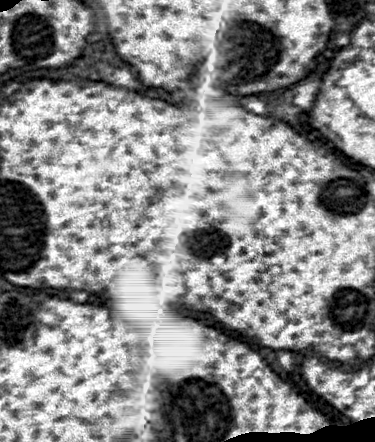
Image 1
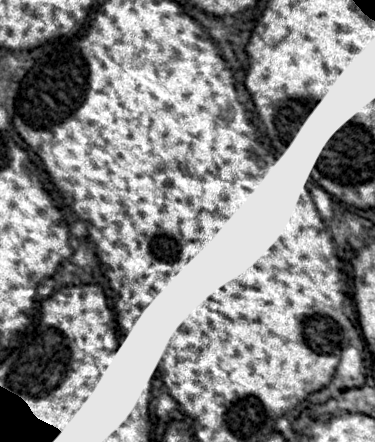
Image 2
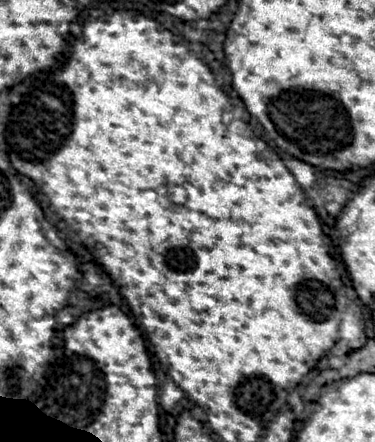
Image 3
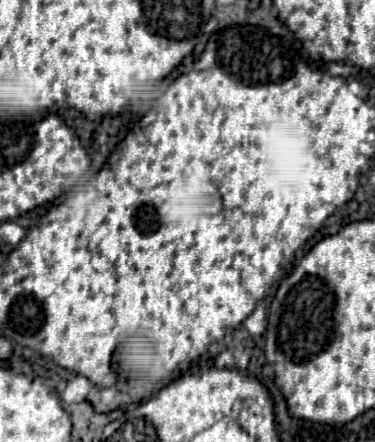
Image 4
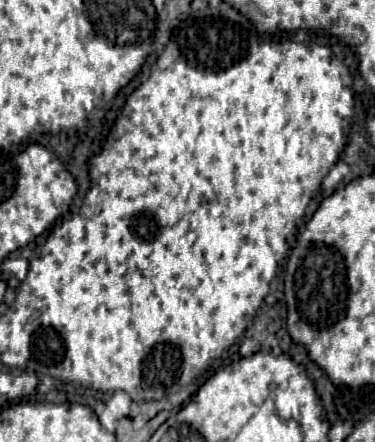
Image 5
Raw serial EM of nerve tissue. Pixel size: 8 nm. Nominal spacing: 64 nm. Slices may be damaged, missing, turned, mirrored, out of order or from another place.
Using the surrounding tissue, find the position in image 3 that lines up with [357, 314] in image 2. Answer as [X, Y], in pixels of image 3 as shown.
[349, 273]

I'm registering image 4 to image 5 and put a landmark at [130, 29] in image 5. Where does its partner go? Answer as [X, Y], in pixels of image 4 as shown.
[173, 21]

